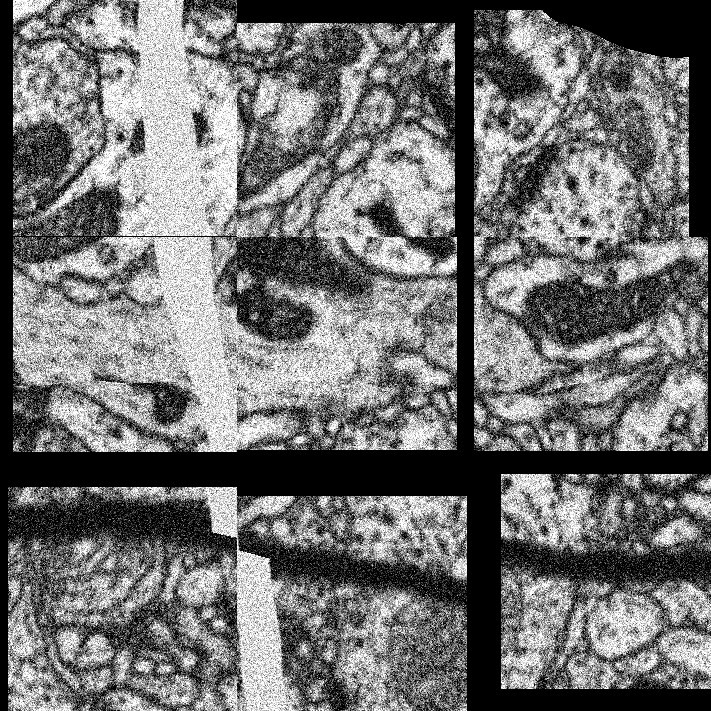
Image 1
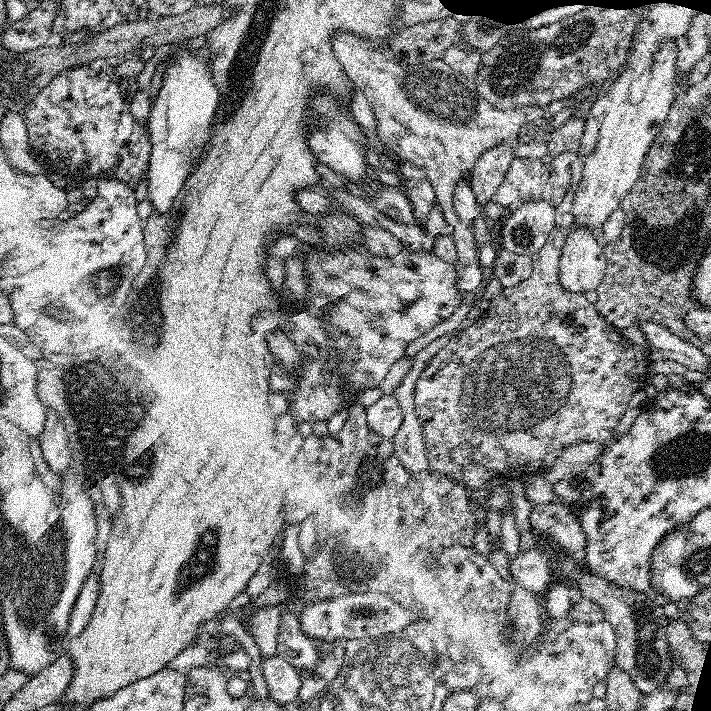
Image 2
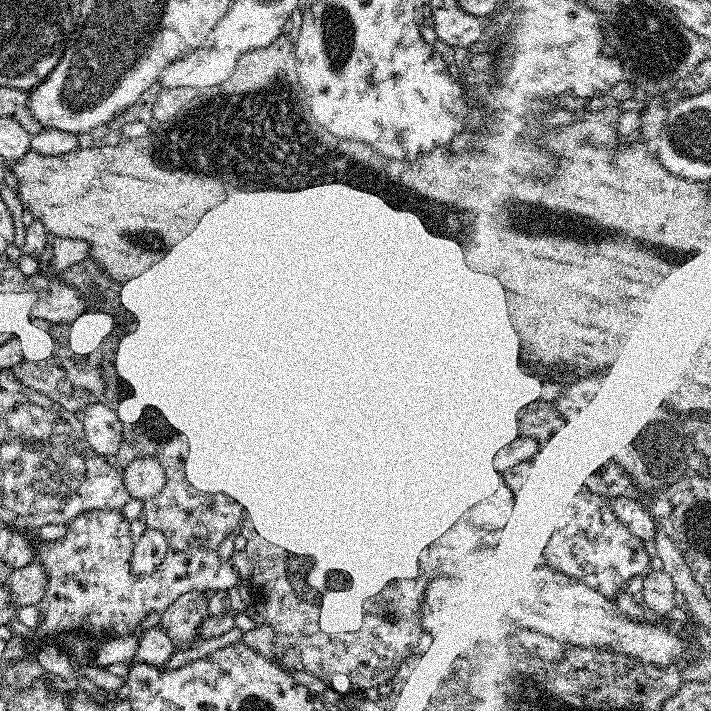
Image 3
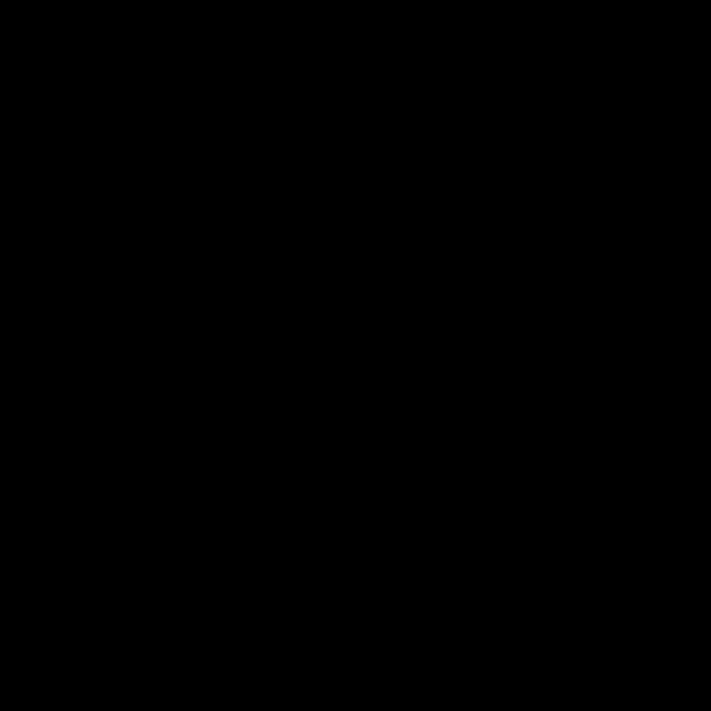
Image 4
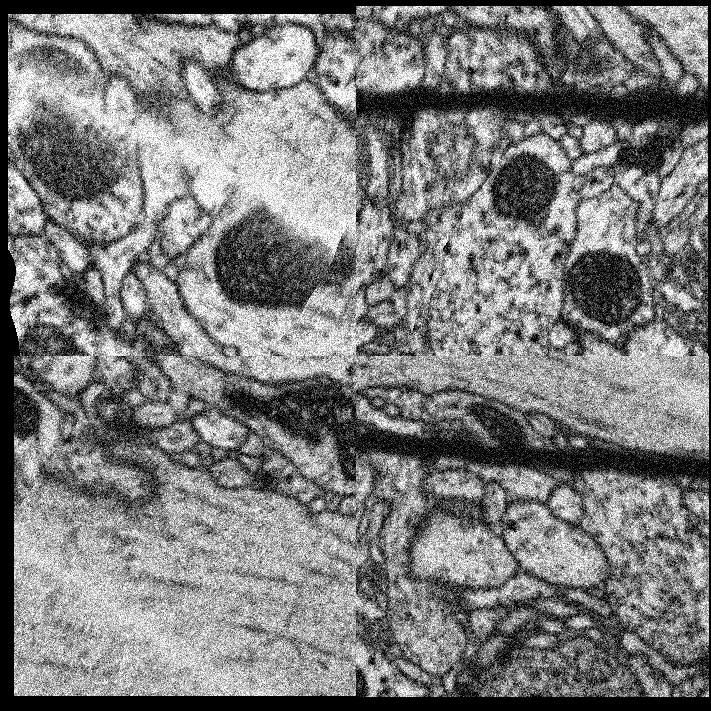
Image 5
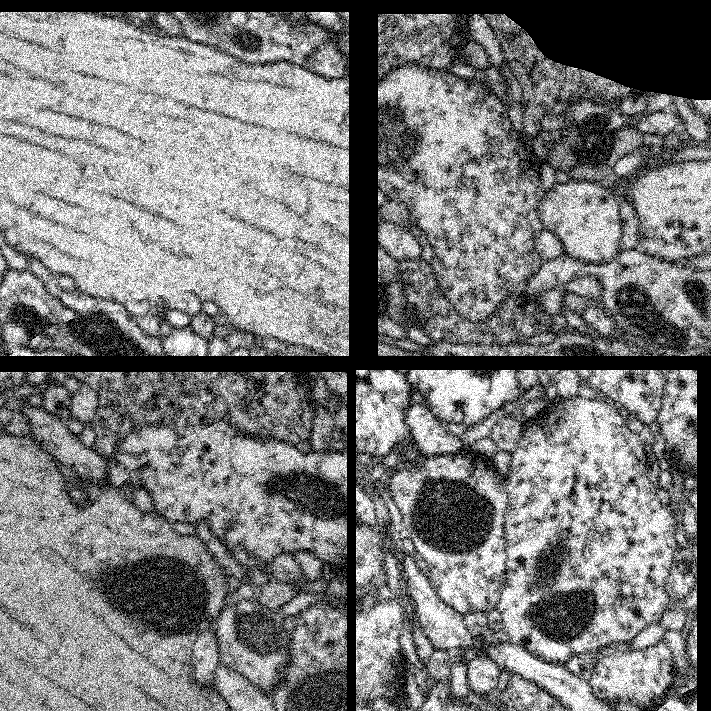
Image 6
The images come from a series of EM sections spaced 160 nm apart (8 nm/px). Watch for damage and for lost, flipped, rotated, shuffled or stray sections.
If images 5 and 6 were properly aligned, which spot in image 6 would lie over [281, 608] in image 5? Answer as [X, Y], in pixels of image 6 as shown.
[101, 165]

